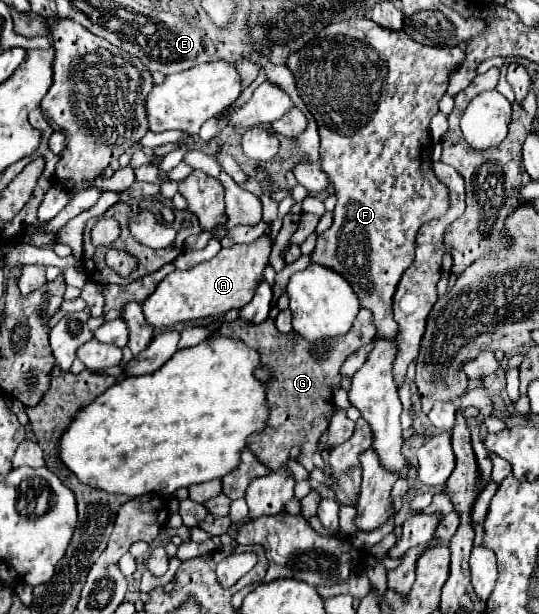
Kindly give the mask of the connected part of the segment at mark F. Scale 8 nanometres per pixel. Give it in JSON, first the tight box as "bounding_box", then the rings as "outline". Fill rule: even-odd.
{"bounding_box":[288,16,464,340],"outline":[[[352,16],[350,20],[338,22],[338,24],[330,24],[326,26],[318,38],[310,40],[306,46],[302,46],[302,50],[294,52],[288,58],[288,68],[294,74],[296,86],[298,86],[298,94],[302,96],[304,104],[308,106],[308,110],[314,114],[316,124],[318,124],[318,132],[320,132],[320,162],[322,168],[326,170],[326,174],[330,176],[332,184],[334,184],[334,194],[338,198],[338,204],[334,208],[334,222],[332,226],[316,240],[316,248],[312,250],[310,262],[312,264],[320,264],[326,268],[336,270],[342,278],[346,278],[350,282],[350,286],[354,288],[354,292],[358,292],[358,300],[360,300],[360,308],[368,308],[374,316],[374,324],[376,324],[376,336],[374,340],[384,340],[384,338],[394,338],[394,334],[398,332],[398,326],[392,318],[392,296],[396,290],[396,284],[400,280],[400,276],[404,274],[404,270],[412,264],[414,260],[414,238],[416,232],[420,230],[422,224],[446,214],[446,208],[450,206],[450,194],[446,190],[446,186],[442,186],[442,182],[438,182],[438,176],[432,170],[432,160],[430,160],[430,152],[432,152],[432,138],[430,138],[430,118],[438,112],[438,102],[446,92],[448,86],[448,74],[454,66],[458,66],[464,60],[464,52],[454,46],[454,48],[432,48],[432,46],[424,46],[414,42],[412,38],[408,38],[404,32],[394,32],[388,30],[372,20],[360,20],[358,16]]]}

